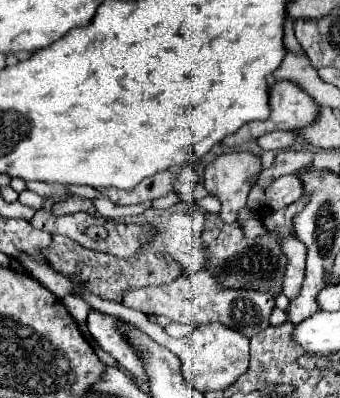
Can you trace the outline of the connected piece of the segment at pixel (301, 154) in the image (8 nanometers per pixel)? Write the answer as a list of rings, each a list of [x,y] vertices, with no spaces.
[[[281,150],[275,154],[273,166],[269,170],[261,172],[257,184],[261,188],[265,188],[275,178],[279,178],[283,174],[295,174],[297,170],[307,168],[311,162],[313,162],[313,152],[309,152],[309,150]]]

